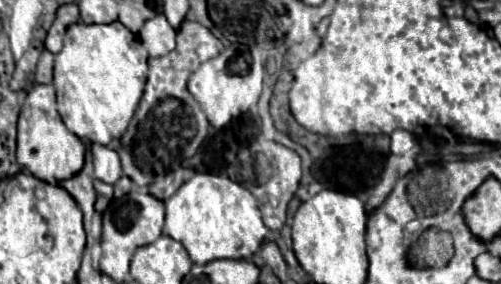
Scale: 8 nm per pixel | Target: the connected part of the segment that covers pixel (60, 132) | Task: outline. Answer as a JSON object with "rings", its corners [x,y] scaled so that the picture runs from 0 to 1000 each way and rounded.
{"rings":[[[74,299],[54,327],[34,440],[34,574],[90,644],[142,630],[166,595],[170,511],[126,440],[114,398],[110,313],[102,299]]]}

